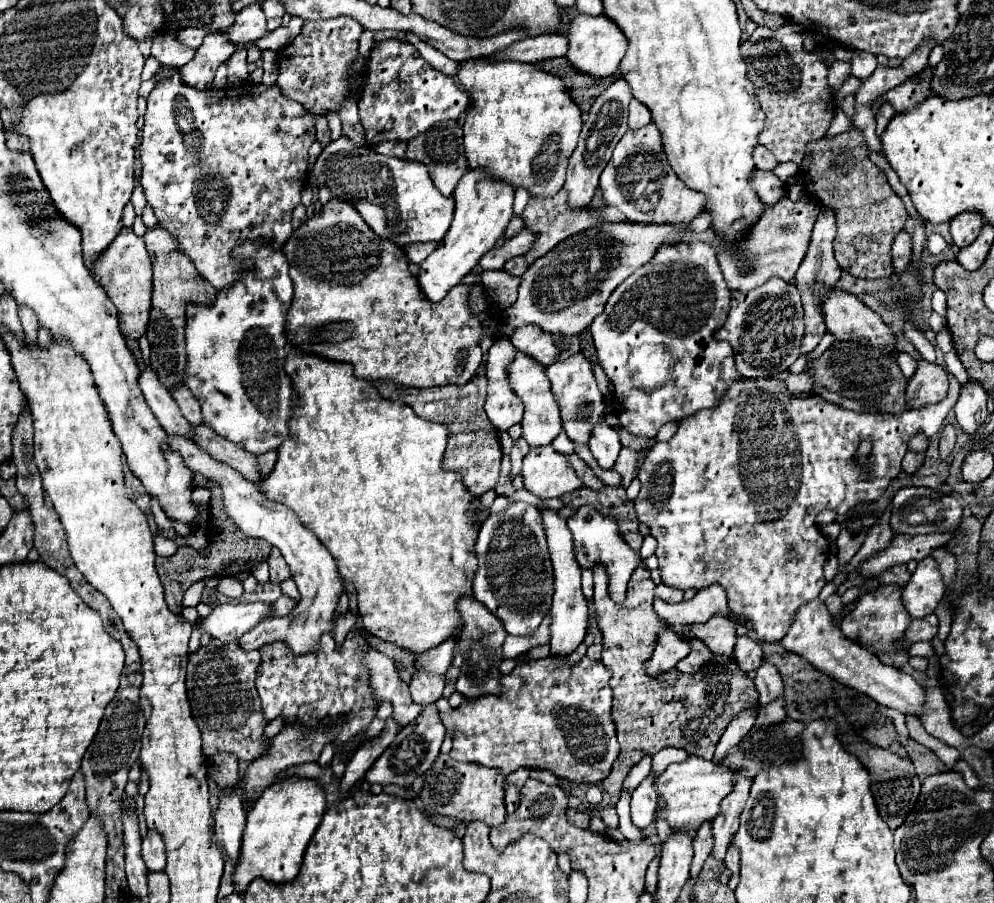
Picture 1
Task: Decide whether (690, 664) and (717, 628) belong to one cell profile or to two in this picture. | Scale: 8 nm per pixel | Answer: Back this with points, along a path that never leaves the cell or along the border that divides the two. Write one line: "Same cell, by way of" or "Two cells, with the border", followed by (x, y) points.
Two cells, with the border (691, 640), (694, 637), (698, 638), (718, 657)

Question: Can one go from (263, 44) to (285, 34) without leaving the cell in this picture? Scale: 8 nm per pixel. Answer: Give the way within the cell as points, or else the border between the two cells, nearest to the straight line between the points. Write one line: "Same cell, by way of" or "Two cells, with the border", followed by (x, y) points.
Same cell, by way of (274, 40)

